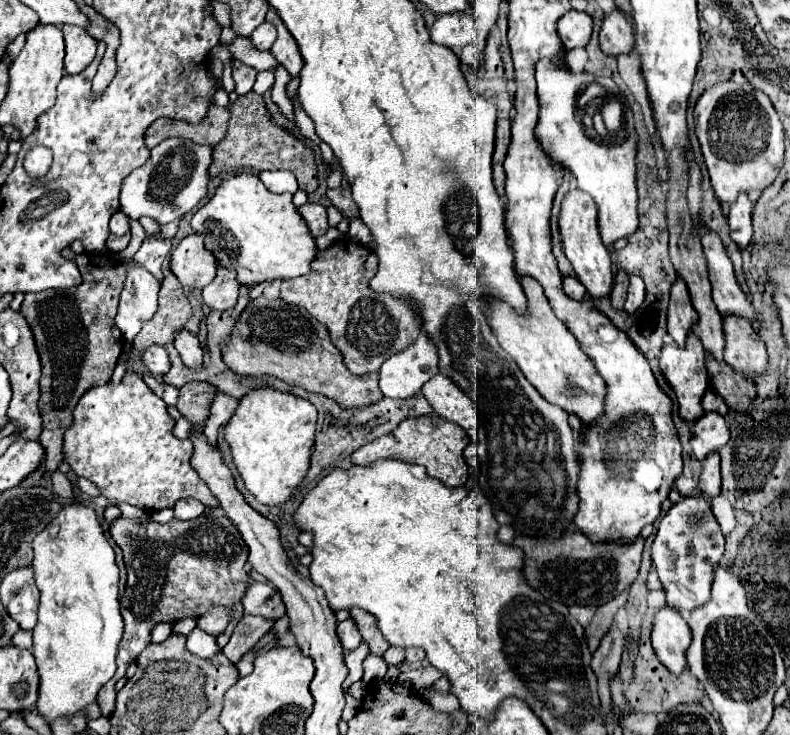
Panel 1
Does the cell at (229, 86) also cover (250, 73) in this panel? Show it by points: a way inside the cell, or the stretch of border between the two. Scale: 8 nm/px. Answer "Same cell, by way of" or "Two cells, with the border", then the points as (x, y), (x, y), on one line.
Two cells, with the border (235, 91), (236, 82), (234, 82), (234, 78), (232, 78), (232, 70), (237, 63)

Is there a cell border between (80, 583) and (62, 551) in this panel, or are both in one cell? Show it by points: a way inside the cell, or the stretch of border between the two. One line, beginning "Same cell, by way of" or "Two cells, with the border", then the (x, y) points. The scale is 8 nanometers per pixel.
Same cell, by way of (70, 566)

